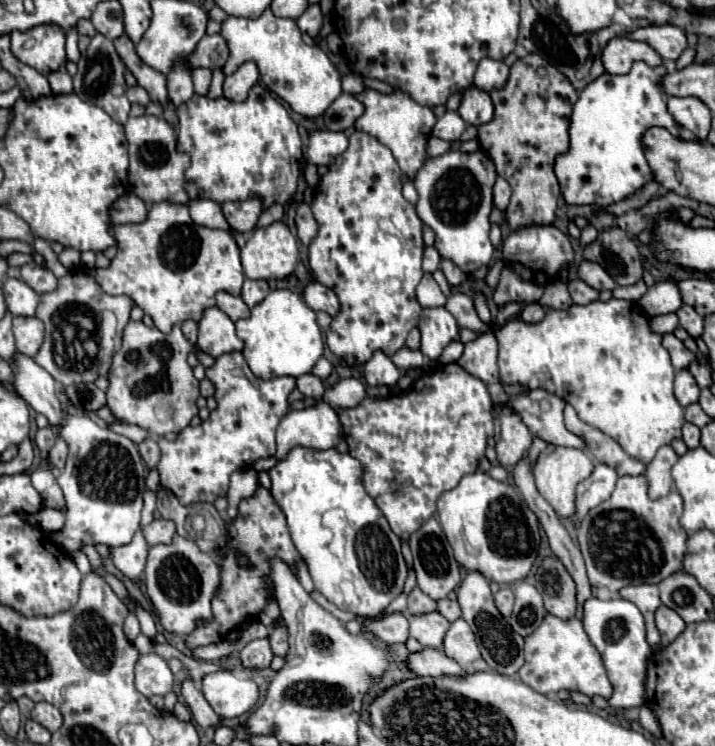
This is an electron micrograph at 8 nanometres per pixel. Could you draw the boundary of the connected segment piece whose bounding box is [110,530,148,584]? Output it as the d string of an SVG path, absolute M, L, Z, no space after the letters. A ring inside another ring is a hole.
M138 530L130 544L120 546L120 548L112 548L110 552L112 552L114 566L126 578L130 578L134 584L140 584L144 568L146 568L146 558L148 558L148 544L146 544L142 532Z

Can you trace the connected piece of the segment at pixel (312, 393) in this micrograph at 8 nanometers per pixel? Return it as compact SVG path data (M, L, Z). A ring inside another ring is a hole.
M304 374L304 376L300 376L296 382L298 382L298 390L300 390L304 396L316 398L316 400L322 398L322 394L324 394L324 382L322 382L318 376L314 376L314 374Z

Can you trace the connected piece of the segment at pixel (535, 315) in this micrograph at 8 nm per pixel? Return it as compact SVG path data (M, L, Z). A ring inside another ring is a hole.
M528 304L528 306L522 308L520 318L522 318L524 322L528 322L528 324L532 324L532 322L540 322L540 320L544 318L544 310L542 310L540 304Z

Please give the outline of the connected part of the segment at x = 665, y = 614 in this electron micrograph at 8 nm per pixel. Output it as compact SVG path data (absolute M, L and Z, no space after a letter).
M660 606L658 610L656 610L656 626L658 626L658 630L660 630L660 636L662 636L662 640L660 640L660 648L664 648L664 646L668 646L672 640L676 640L676 636L684 630L684 620L672 610L672 608L666 608L666 606Z

